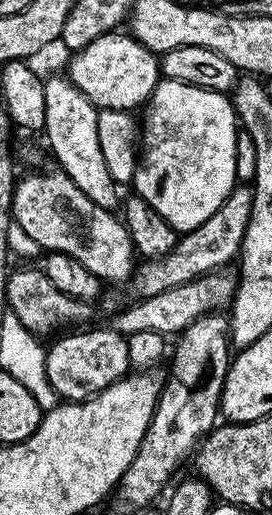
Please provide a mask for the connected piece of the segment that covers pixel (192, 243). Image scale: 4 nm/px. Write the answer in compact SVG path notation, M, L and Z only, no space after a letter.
M235 185L234 191L226 197L226 203L217 210L200 228L185 231L178 243L162 258L151 258L137 263L132 275L135 295L151 298L168 288L176 288L180 284L188 284L202 274L225 267L230 261L239 257L244 232L250 223L250 211L254 204L254 191L249 185Z

